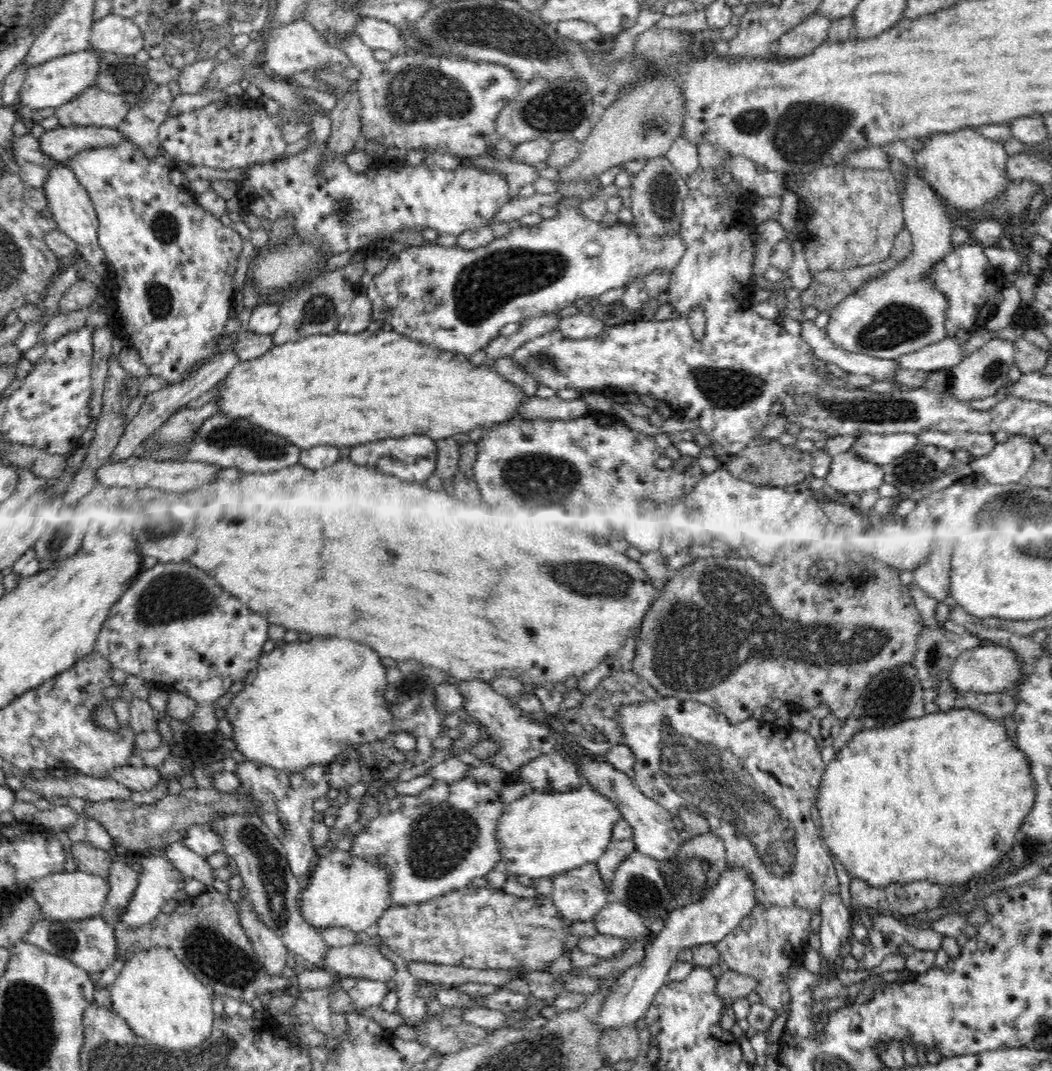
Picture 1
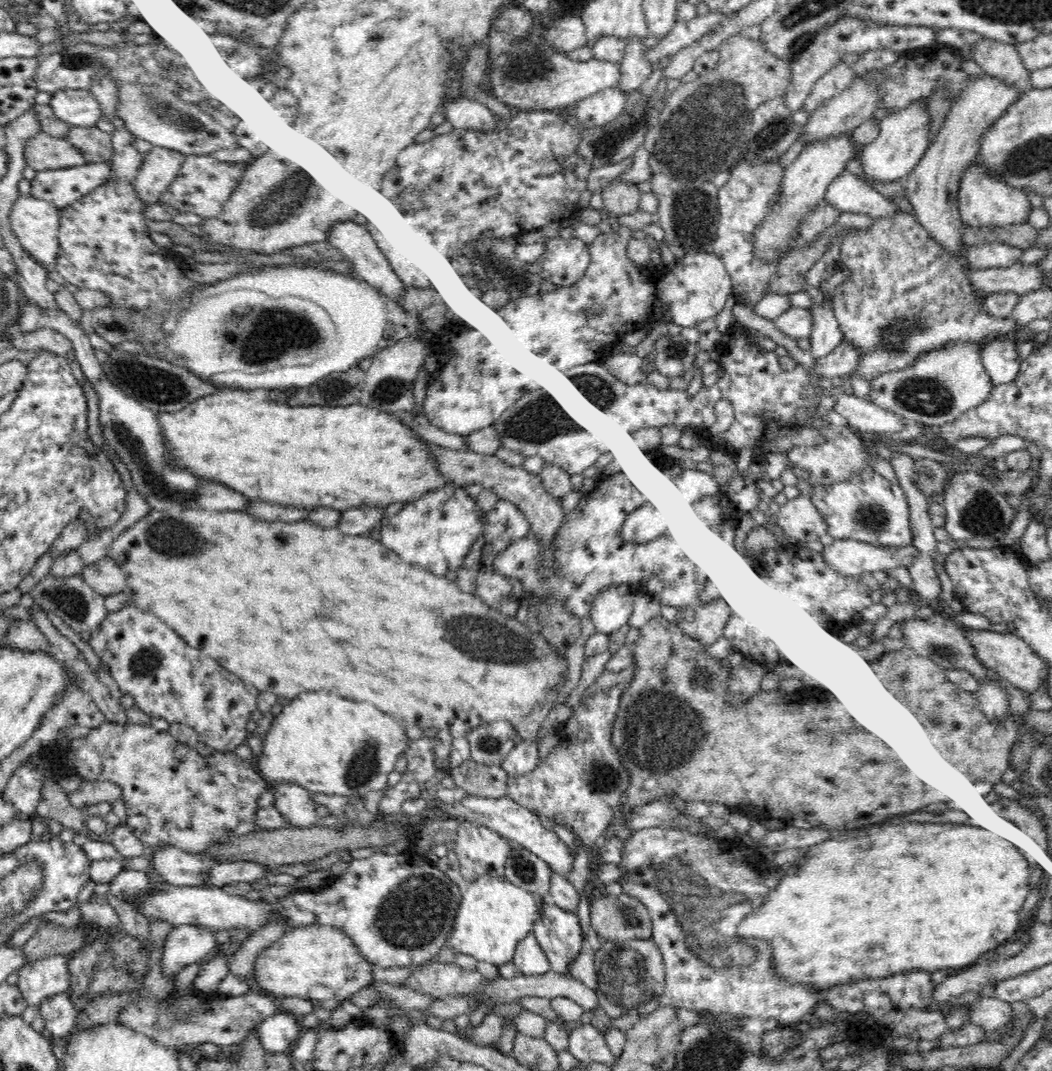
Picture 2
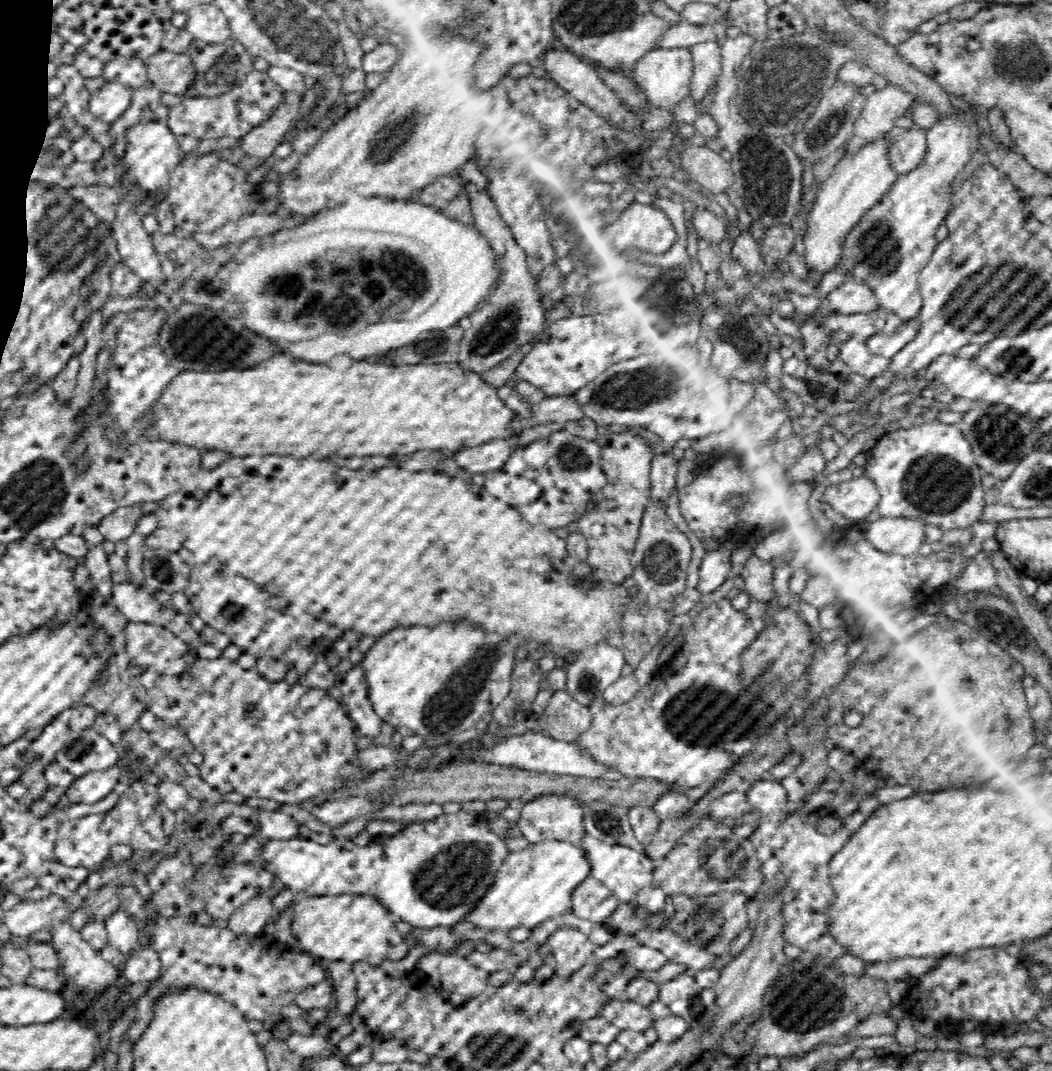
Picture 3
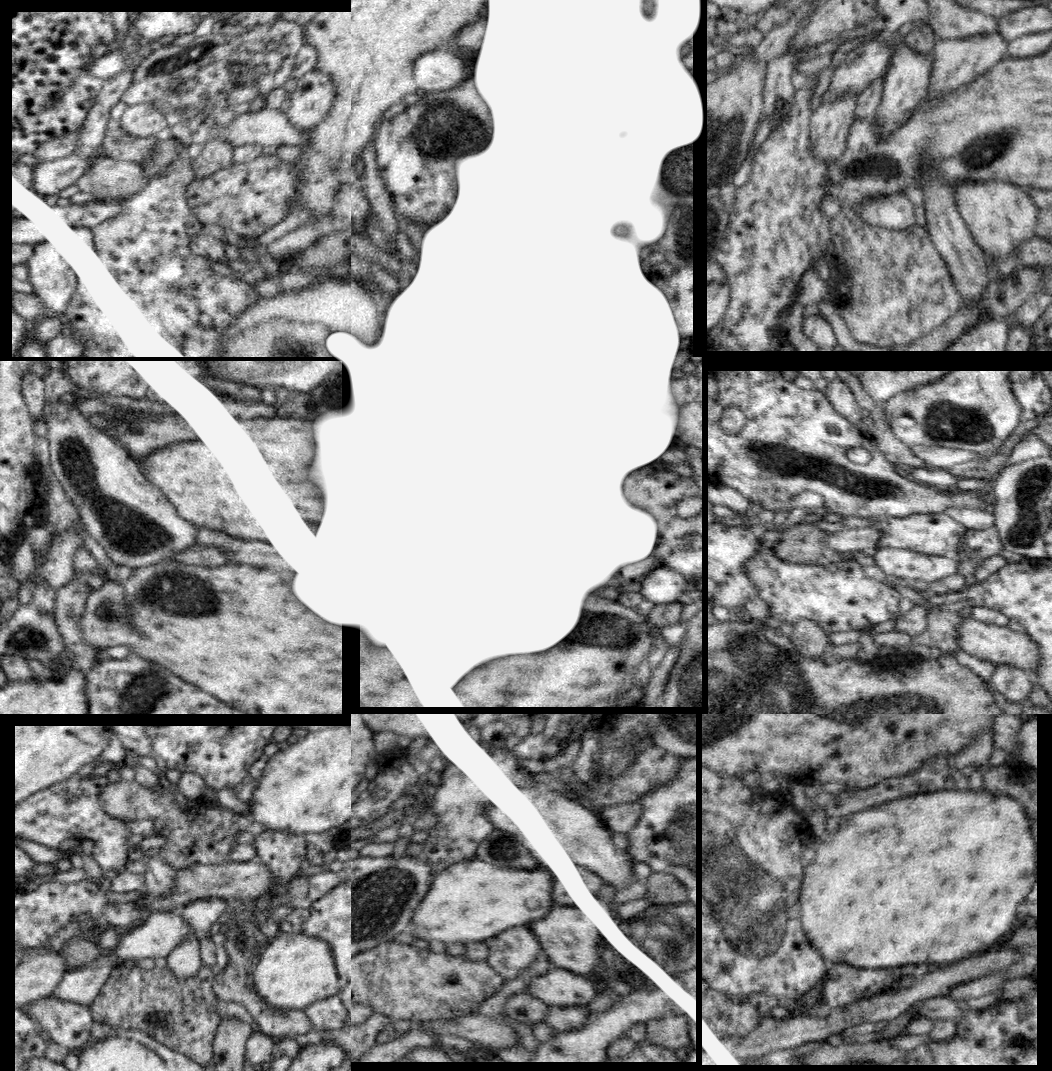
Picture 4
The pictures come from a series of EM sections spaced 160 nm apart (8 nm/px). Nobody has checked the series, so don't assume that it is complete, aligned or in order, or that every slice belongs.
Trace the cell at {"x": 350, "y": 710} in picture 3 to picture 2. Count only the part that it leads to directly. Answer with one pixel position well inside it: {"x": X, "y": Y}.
{"x": 295, "y": 804}

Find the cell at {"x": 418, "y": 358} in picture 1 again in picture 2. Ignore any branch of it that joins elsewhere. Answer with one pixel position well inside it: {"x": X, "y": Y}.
{"x": 241, "y": 438}

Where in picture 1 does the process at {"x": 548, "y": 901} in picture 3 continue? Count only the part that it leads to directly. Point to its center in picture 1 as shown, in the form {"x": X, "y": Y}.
{"x": 551, "y": 832}

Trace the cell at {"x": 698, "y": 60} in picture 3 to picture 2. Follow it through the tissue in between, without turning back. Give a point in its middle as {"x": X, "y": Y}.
{"x": 636, "y": 68}

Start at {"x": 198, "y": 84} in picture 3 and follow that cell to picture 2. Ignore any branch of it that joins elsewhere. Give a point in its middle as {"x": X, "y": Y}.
{"x": 93, "y": 142}

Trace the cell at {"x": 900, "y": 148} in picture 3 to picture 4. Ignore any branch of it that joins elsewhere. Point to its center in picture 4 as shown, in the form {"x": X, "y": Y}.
{"x": 896, "y": 212}

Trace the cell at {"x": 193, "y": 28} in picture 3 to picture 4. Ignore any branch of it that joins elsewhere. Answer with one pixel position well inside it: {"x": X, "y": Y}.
{"x": 142, "y": 120}

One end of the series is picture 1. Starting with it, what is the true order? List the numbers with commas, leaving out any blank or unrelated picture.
1, 4, 2, 3

